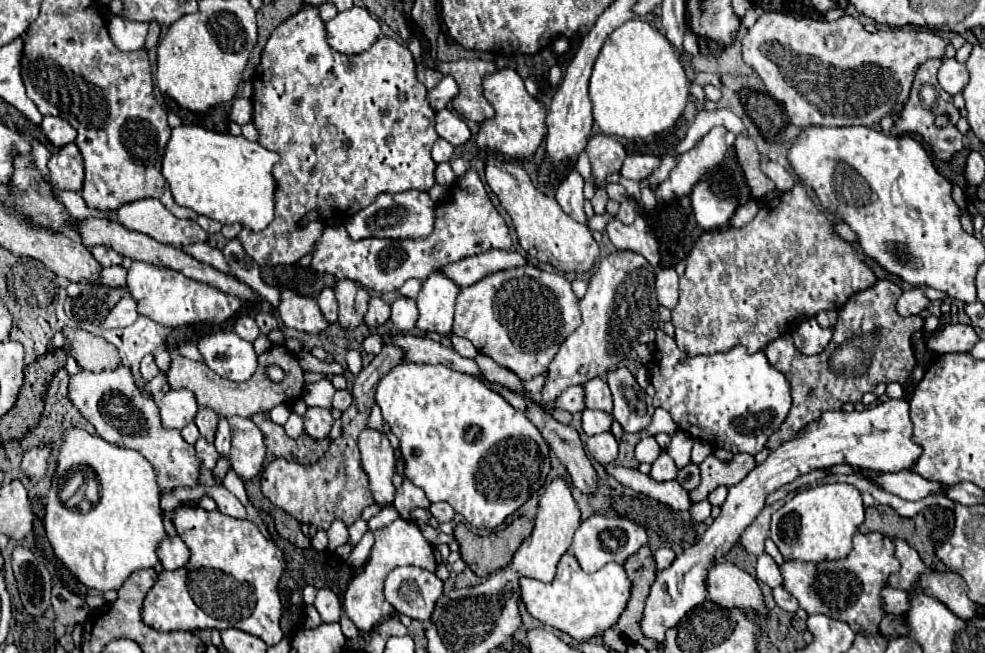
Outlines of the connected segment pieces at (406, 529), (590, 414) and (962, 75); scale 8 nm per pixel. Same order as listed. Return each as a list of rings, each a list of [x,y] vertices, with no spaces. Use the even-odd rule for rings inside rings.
[[[396,519],[388,527],[374,531],[374,547],[370,551],[370,557],[368,557],[364,569],[358,575],[354,575],[346,587],[344,611],[362,633],[372,631],[374,625],[380,623],[382,617],[394,613],[394,607],[390,607],[390,603],[384,599],[382,587],[384,587],[386,575],[400,565],[416,565],[416,567],[422,567],[426,571],[436,569],[434,547],[424,539],[418,525],[412,521],[406,521],[406,519]]]
[[[592,409],[582,411],[582,429],[588,437],[610,431],[610,425],[612,425],[612,415],[604,411],[592,411]]]
[[[942,59],[942,67],[938,71],[938,83],[950,95],[960,93],[968,83],[966,65],[958,63],[956,59]]]

